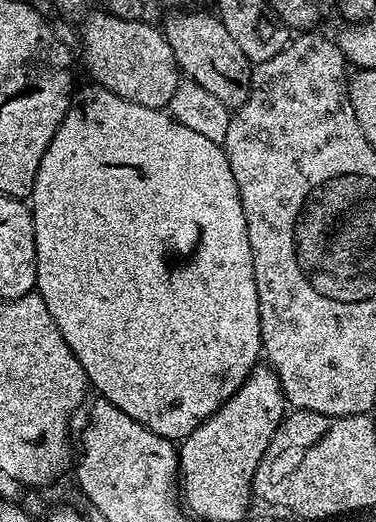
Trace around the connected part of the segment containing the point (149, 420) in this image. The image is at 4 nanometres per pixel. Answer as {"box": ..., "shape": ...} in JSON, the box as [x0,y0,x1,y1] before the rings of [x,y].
{"box":[28,84,263,442],"shape":[[[87,84],[87,88],[79,87],[75,91],[70,109],[64,114],[52,142],[48,142],[48,150],[44,150],[44,158],[40,158],[40,170],[36,170],[36,182],[28,197],[34,213],[36,291],[44,298],[44,306],[48,306],[48,314],[52,314],[52,322],[56,322],[64,342],[68,342],[80,366],[84,366],[89,387],[93,391],[95,388],[101,399],[124,410],[124,414],[136,418],[136,422],[148,430],[166,440],[181,442],[225,400],[236,394],[263,355],[252,246],[248,246],[248,226],[236,178],[232,178],[226,150],[221,143],[196,134],[191,127],[175,120],[169,111],[128,102],[101,84]]]}

